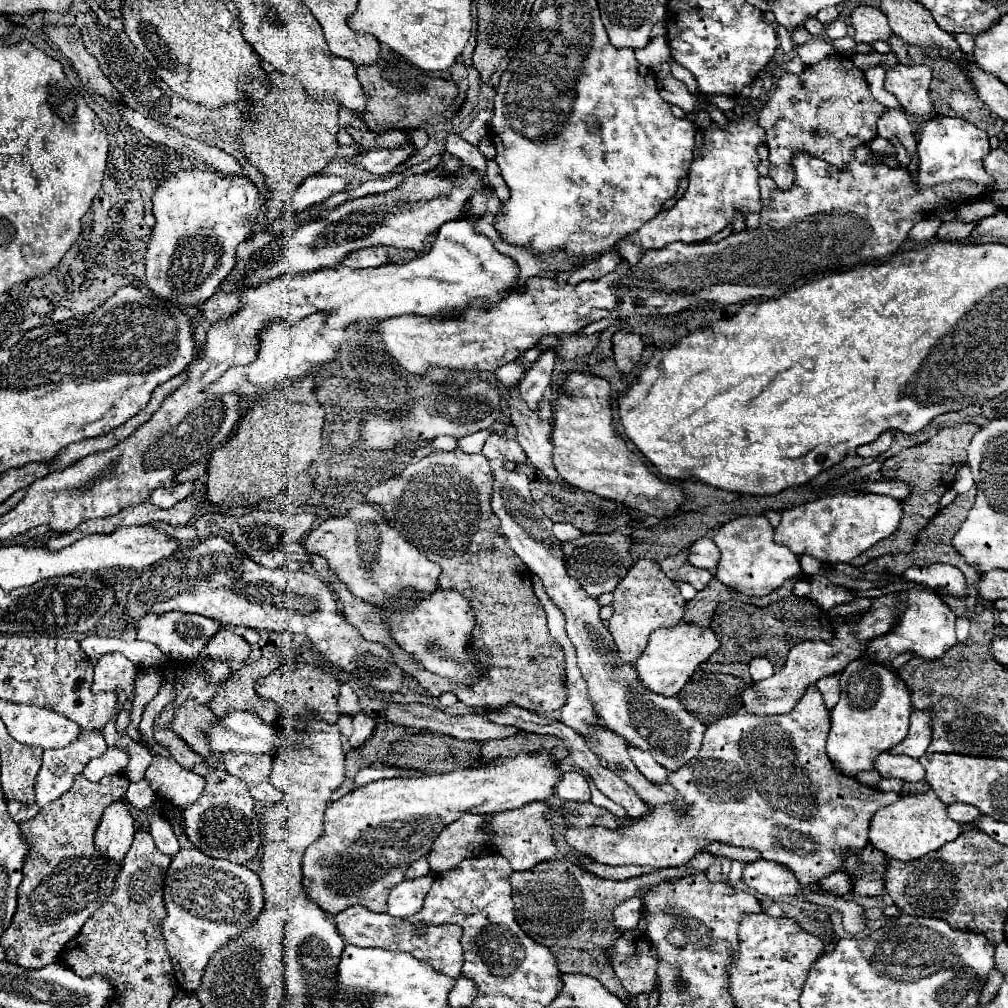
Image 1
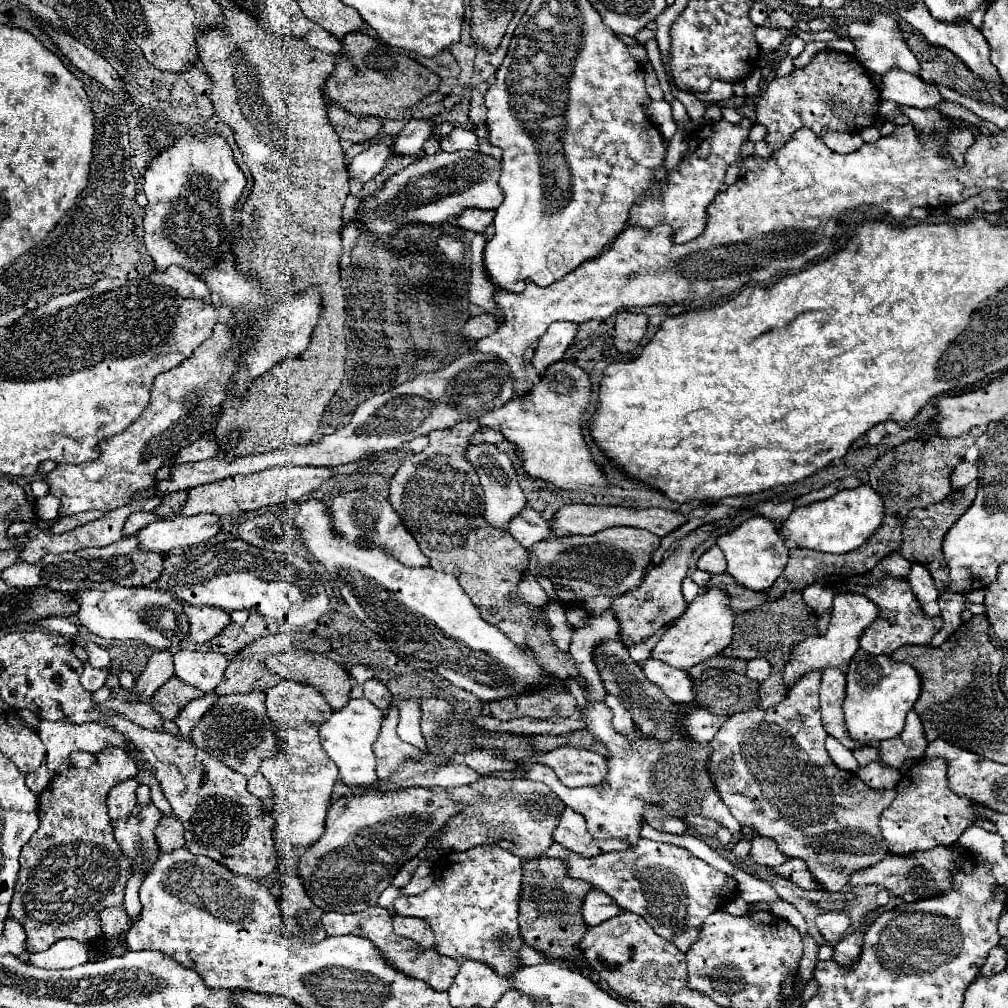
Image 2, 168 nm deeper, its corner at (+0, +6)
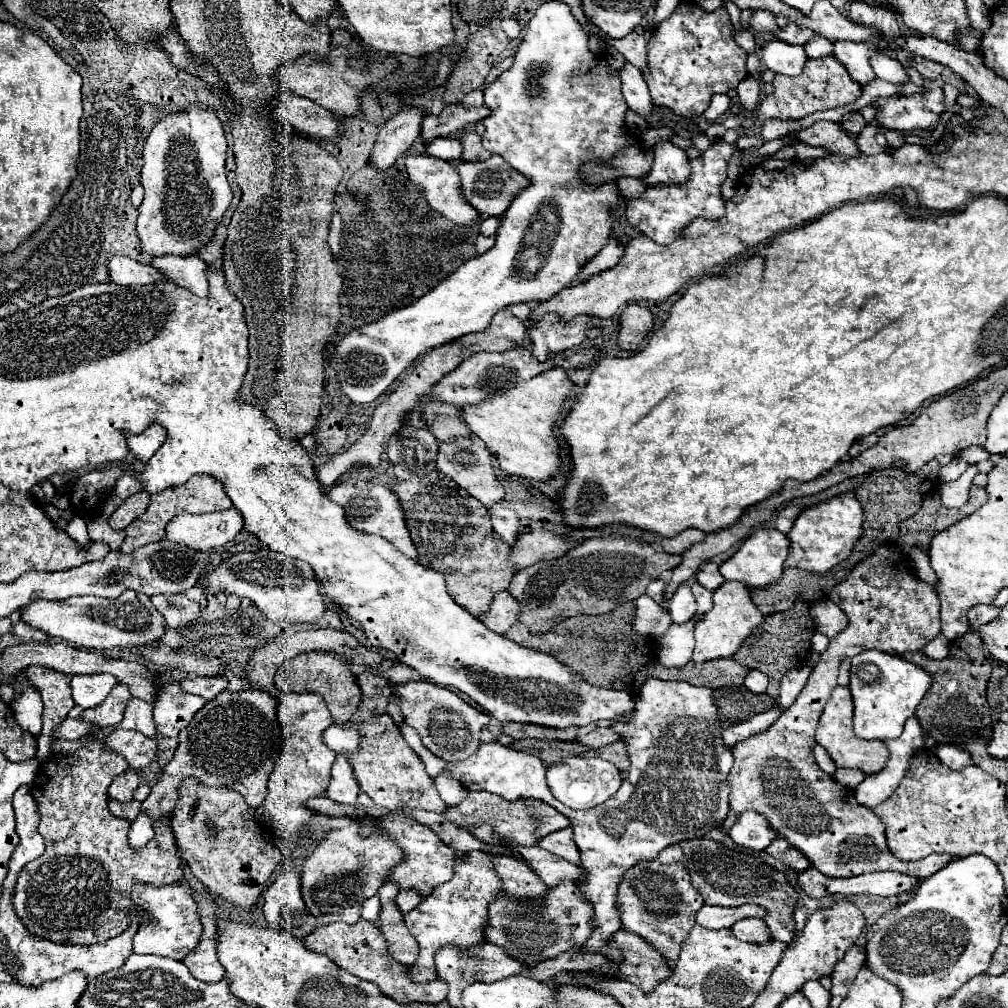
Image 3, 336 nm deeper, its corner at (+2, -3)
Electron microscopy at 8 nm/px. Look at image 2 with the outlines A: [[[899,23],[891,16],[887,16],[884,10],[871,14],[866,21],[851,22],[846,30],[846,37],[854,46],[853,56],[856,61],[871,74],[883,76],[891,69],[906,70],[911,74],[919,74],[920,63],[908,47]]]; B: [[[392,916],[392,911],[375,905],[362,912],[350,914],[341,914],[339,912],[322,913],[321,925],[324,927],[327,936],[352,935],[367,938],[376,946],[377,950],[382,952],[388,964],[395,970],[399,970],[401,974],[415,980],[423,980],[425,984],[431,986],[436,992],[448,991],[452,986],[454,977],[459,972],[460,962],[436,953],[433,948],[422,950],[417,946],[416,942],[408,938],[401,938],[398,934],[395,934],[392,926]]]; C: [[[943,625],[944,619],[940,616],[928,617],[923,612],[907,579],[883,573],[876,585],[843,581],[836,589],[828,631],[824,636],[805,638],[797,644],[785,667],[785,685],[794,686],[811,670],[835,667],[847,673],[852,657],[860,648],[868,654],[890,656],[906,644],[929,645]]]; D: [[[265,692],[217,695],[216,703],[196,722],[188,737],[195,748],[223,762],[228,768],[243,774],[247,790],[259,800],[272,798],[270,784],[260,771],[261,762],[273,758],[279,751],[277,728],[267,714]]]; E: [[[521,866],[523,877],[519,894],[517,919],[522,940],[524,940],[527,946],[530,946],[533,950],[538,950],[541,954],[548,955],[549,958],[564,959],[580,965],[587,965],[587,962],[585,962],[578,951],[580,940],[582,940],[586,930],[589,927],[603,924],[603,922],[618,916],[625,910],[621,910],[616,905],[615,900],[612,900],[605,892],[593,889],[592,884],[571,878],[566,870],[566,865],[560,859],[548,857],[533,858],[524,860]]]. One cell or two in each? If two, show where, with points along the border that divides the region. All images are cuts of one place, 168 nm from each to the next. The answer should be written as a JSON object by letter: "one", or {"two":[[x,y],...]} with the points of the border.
{"A":"one","B":"one","C":{"two":[[836,592],[860,593],[877,608],[877,615],[859,635],[860,647]]},"D":"one","E":{"two":[[592,889],[585,894],[579,907],[582,921],[589,926]]}}

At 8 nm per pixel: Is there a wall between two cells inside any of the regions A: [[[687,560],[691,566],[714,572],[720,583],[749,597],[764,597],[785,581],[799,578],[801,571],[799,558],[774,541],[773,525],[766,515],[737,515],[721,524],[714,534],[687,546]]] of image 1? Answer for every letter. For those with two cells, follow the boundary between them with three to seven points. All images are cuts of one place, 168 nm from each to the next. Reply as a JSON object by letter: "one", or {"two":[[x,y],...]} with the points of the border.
{"A":{"two":[[712,535],[712,539],[719,550],[719,557],[714,571]]}}

